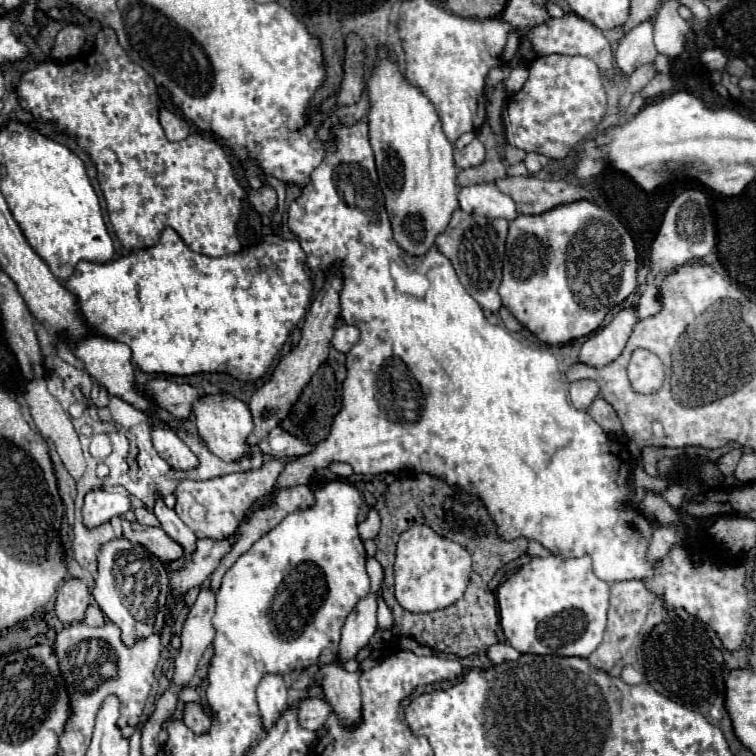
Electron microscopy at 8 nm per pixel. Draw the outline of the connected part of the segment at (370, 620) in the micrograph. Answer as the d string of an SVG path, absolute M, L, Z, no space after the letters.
M368 558L366 570L370 576L370 592L358 602L358 606L348 614L344 628L342 628L342 640L338 650L338 662L350 660L356 656L356 652L370 642L370 638L376 634L376 610L378 610L378 596L380 586L384 580L384 570L376 558Z

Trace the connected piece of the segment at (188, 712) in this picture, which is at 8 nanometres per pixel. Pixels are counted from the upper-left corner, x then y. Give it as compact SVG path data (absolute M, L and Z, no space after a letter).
M186 704L186 708L184 708L184 724L196 734L206 734L210 730L210 716L204 712L202 706Z

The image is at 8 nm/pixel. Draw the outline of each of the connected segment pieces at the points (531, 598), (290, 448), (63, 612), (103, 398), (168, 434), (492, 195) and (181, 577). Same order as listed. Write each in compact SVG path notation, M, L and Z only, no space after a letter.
M552 554L546 558L532 558L532 562L522 566L516 574L498 586L496 598L500 610L500 626L510 646L514 646L520 654L588 658L600 646L606 630L610 584L594 574L588 554L580 558L564 558L560 554Z
M274 428L260 444L258 444L260 452L272 458L298 458L298 456L306 456L310 452L314 452L314 444L300 440L292 434L288 434L282 428Z
M70 578L58 588L56 602L54 602L54 614L64 624L72 624L72 622L82 620L82 614L88 604L90 604L90 592L84 580Z
M94 384L94 388L92 388L92 404L94 404L96 408L108 406L108 392L106 392L106 388L102 388L100 384Z
M168 426L154 428L152 442L154 442L154 448L158 450L158 454L166 462L170 462L170 466L174 466L178 470L188 470L190 466L196 466L198 464L198 460L188 450L188 446Z
M474 184L460 188L458 204L464 212L486 216L486 218L514 220L518 216L514 200L498 192L494 184Z
M228 536L224 540L198 540L194 558L182 570L172 572L170 586L176 592L176 596L184 596L190 588L202 586L208 580L208 576L216 570L222 556L230 550L234 540L236 536Z

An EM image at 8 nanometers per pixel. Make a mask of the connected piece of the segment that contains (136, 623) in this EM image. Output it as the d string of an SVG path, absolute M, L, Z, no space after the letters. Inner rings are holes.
M116 538L114 542L108 542L106 546L102 546L100 550L100 556L98 556L98 580L94 584L94 598L100 606L100 610L122 630L122 640L126 644L132 644L140 638L148 638L156 632L156 620L158 620L158 630L162 628L164 624L164 616L166 616L166 592L168 592L168 574L166 574L166 566L164 562L160 562L158 558L150 556L148 552L144 554L144 548L142 546L134 546L130 544L126 538ZM144 566L150 566L156 570L156 580L136 580L136 584L126 584L128 578L136 578L136 574L144 568Z

